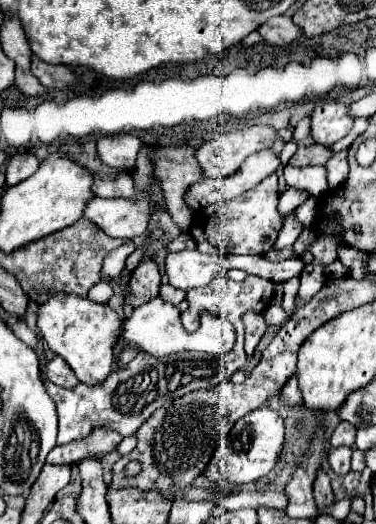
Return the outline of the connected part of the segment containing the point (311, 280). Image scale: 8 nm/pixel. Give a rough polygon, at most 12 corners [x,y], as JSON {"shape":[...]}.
{"shape":[[305,265],[299,277],[305,297],[297,299],[301,307],[327,281],[321,265]]}

